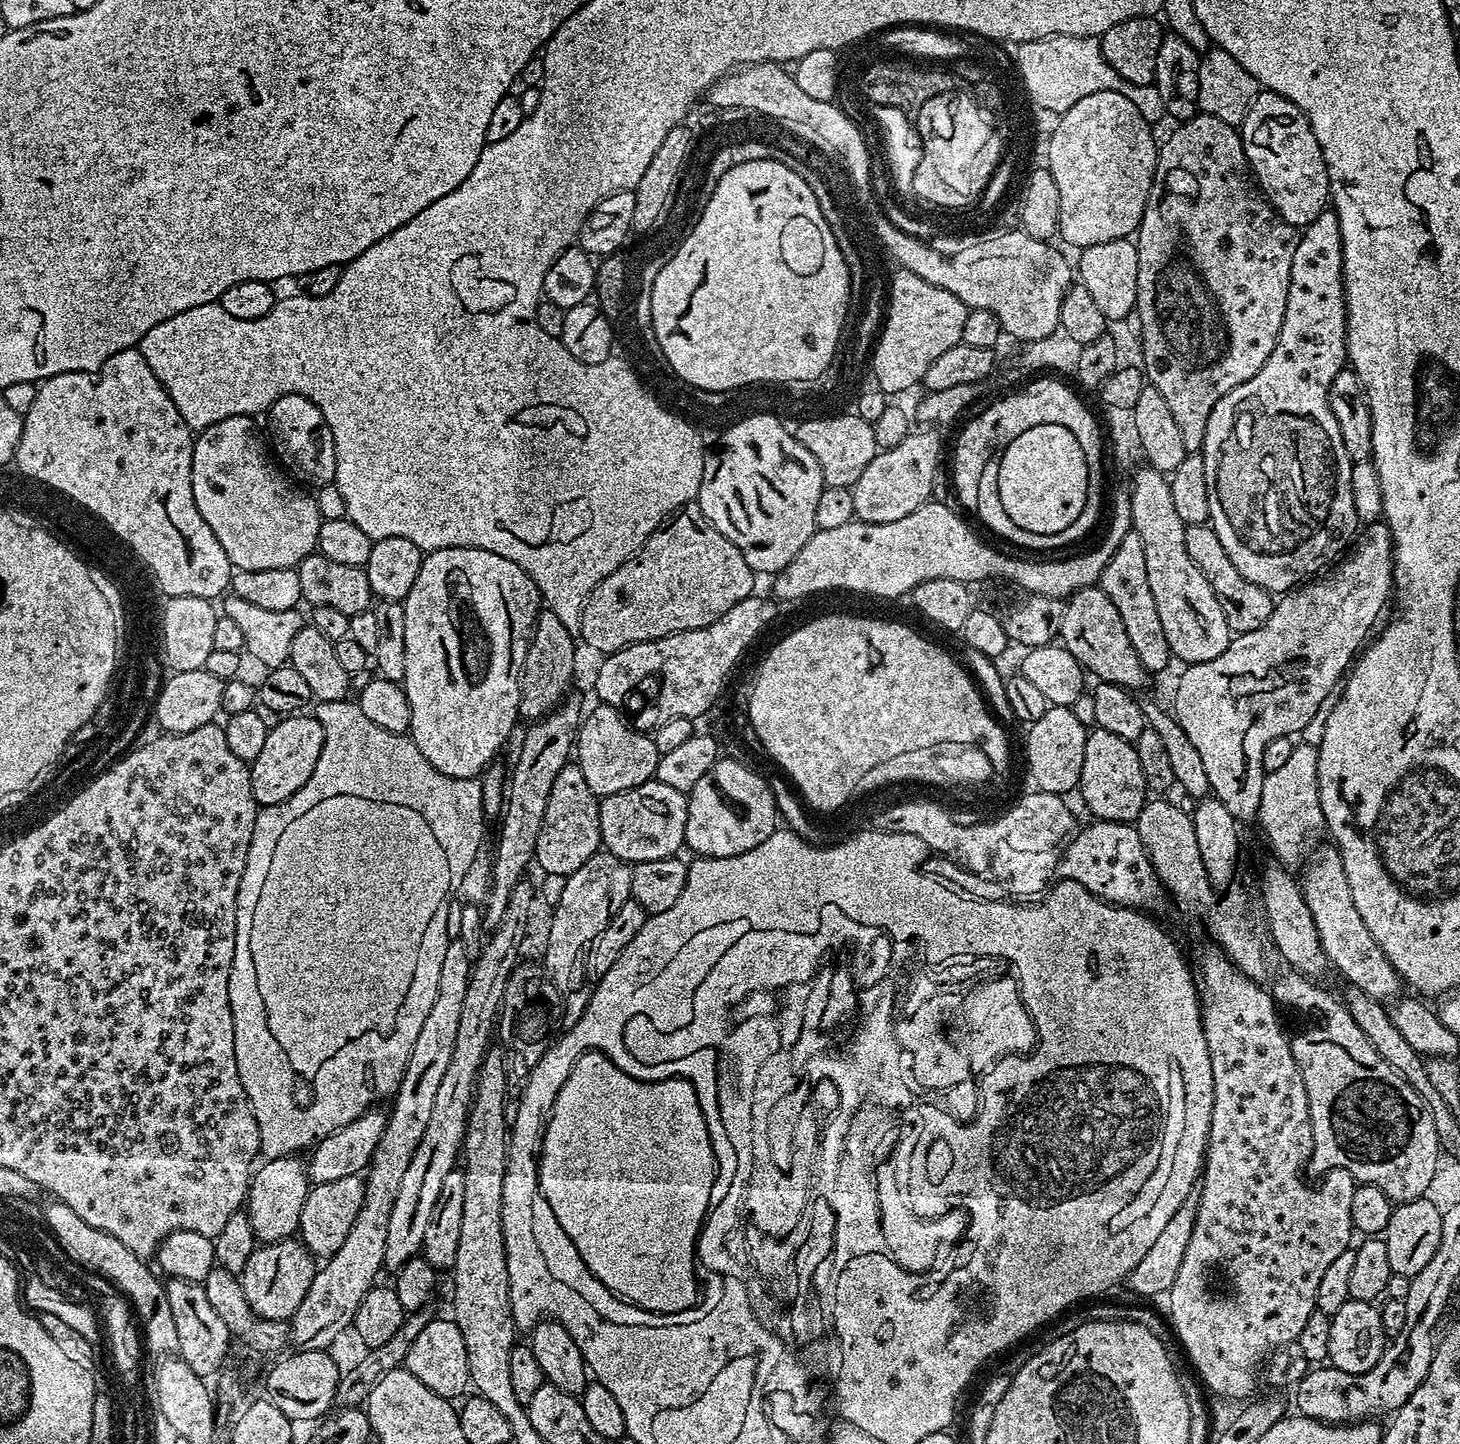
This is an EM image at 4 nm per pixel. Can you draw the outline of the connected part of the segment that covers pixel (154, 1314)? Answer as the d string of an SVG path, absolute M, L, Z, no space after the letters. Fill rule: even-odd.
M59 1202L48 1203L52 1204L45 1206L44 1219L42 1219L48 1232L55 1237L61 1250L73 1263L104 1277L120 1296L128 1301L142 1325L143 1347L147 1351L149 1348L152 1352L164 1352L160 1354L175 1353L178 1346L178 1329L174 1326L174 1314L170 1314L170 1300L166 1298L166 1284L150 1267L149 1261L134 1254L134 1250L126 1250L126 1246L122 1246L118 1238L90 1226L90 1222L82 1222L82 1218L78 1218L78 1214L70 1210L70 1206Z

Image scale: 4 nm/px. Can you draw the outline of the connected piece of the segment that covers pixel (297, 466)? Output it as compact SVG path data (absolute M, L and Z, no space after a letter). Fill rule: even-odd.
M286 394L278 398L278 402L269 406L266 419L268 419L269 432L267 435L270 437L270 448L275 459L301 485L319 486L335 481L334 434L330 426L326 426L326 418L322 418L322 410L318 410L318 406L310 402L310 398L298 394ZM270 435L272 435L272 440Z

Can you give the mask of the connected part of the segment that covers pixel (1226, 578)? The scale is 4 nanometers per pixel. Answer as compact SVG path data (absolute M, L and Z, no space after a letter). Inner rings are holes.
M1189 524L1184 529L1186 534L1186 554L1190 554L1190 559L1194 561L1194 566L1206 574L1206 582L1210 582L1210 587L1218 598L1222 610L1226 614L1228 628L1234 634L1258 630L1266 618L1270 618L1274 607L1273 593L1267 592L1262 586L1254 586L1254 582L1246 582L1242 574L1238 574L1238 569L1234 567L1234 562L1230 562L1230 554L1222 547L1222 542L1218 542L1218 534L1208 524Z

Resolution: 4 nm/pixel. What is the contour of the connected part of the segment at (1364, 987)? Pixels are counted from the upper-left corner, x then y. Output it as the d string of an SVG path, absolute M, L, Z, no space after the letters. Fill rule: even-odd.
M1328 843L1311 852L1312 849L1303 861L1304 873L1299 873L1298 879L1306 906L1310 906L1314 926L1318 926L1318 938L1322 942L1322 950L1326 950L1329 965L1335 971L1337 968L1351 987L1362 990L1370 998L1388 1002L1399 997L1402 992L1400 975L1394 966L1390 966L1390 958L1382 954L1378 942L1374 942L1374 934L1366 930L1366 922L1362 922L1358 906L1354 906L1354 894L1350 894L1350 882L1346 882L1340 851Z

